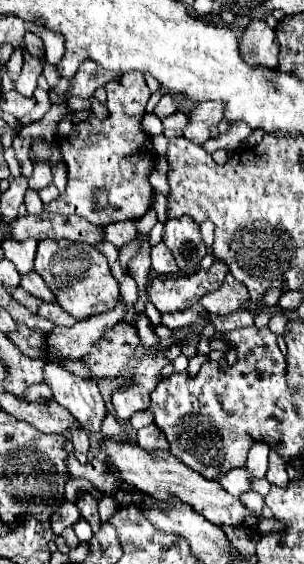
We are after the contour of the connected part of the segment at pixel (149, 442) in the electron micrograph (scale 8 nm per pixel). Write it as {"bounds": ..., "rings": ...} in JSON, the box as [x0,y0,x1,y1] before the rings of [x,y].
{"bounds":[138,424,168,452],"rings":[[[154,424],[146,426],[146,428],[140,428],[138,430],[138,444],[142,448],[146,448],[148,452],[154,452],[154,450],[168,450],[168,442],[166,442],[166,436],[160,432],[160,428],[156,428]]]}

